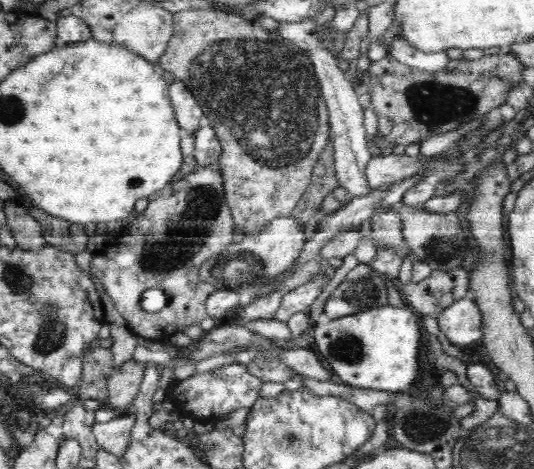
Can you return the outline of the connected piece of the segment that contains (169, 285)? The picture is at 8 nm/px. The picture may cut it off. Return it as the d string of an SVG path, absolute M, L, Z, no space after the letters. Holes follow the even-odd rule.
M218 163L209 164L206 167L196 168L179 182L164 186L160 190L160 196L148 202L146 211L142 211L135 218L132 227L124 227L124 235L120 235L120 239L116 239L112 247L103 250L100 255L94 255L90 274L100 280L107 296L116 306L118 314L126 319L129 331L136 337L142 336L156 343L164 335L174 336L177 332L182 332L184 327L200 325L201 321L208 317L205 303L216 289L199 279L199 267L210 257L226 251L226 247L232 243L231 236L235 230L231 209L225 200L222 171L219 171ZM146 289L163 291L167 296L166 307L156 312L142 309L140 299Z

